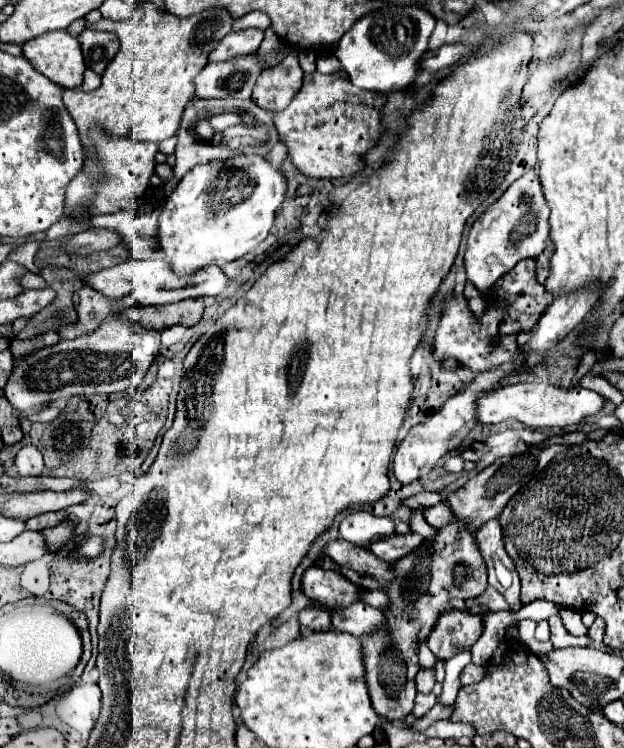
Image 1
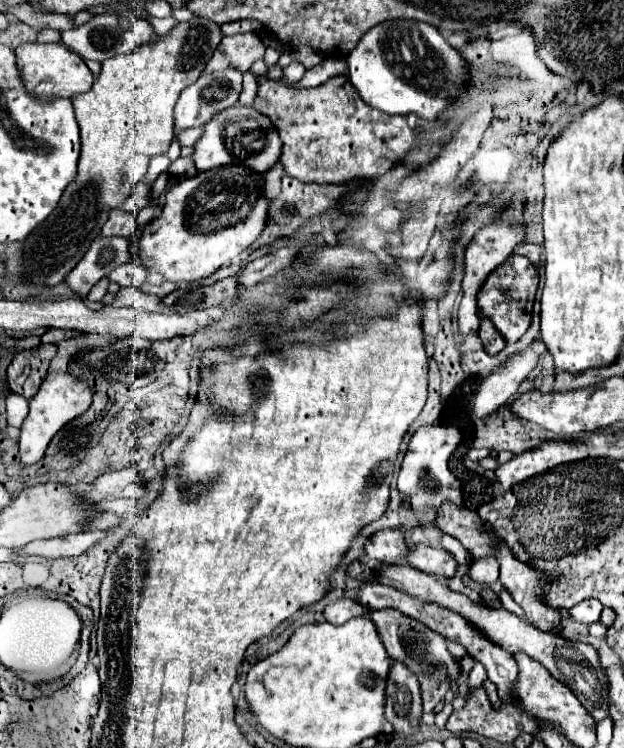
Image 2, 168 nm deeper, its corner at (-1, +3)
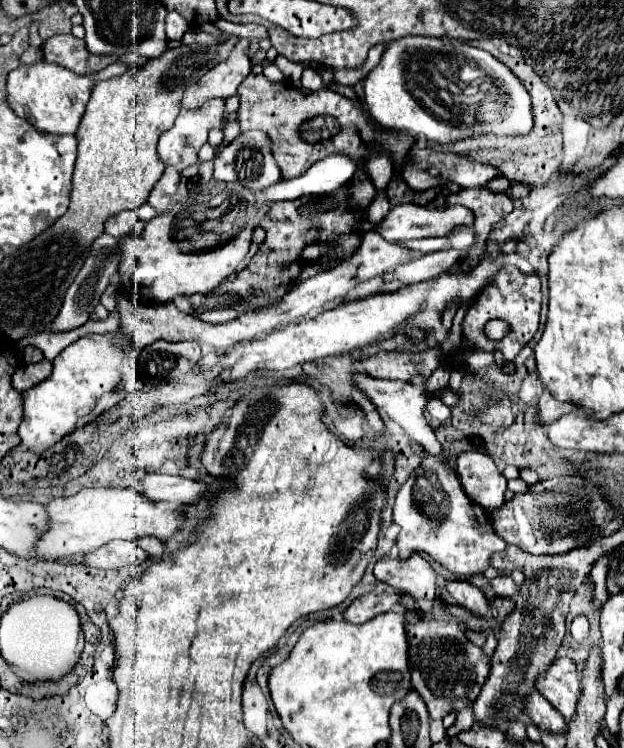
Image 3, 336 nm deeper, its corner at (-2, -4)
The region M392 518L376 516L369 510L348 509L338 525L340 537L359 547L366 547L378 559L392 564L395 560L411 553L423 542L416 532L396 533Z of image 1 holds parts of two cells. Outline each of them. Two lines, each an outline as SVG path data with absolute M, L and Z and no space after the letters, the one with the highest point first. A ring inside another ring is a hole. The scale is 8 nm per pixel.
M348 509L338 525L338 533L349 543L368 548L370 542L395 533L395 523L391 519L376 516L369 510Z
M416 532L409 533L393 533L389 537L384 537L370 542L367 548L378 559L382 559L385 563L392 564L395 560L411 553L419 544L423 542L423 537Z

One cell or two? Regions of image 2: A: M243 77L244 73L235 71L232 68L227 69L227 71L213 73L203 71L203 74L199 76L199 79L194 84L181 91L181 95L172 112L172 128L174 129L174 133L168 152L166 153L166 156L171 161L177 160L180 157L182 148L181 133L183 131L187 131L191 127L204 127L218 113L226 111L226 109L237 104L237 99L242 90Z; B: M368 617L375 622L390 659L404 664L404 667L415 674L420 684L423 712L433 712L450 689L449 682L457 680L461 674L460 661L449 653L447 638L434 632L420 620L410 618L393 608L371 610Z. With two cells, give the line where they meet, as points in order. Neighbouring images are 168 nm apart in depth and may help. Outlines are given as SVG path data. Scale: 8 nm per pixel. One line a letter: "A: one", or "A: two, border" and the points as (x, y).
A: one
B: one

